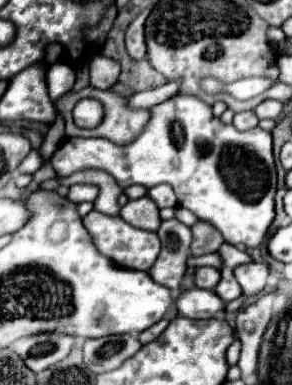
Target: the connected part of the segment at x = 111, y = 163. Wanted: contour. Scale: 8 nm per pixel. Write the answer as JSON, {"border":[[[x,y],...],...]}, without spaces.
{"border":[[[176,93],[152,107],[152,117],[146,123],[146,129],[128,145],[116,145],[110,139],[82,139],[68,137],[56,149],[50,159],[56,175],[68,177],[76,171],[84,169],[100,169],[116,179],[116,183],[126,189],[130,185],[154,187],[158,183],[170,183],[176,191],[180,207],[192,211],[198,219],[212,223],[230,245],[246,245],[258,247],[268,233],[268,227],[274,219],[274,193],[276,193],[276,167],[272,157],[272,133],[262,127],[254,127],[248,131],[238,131],[234,125],[222,123],[214,117],[212,107],[194,95]]]}

